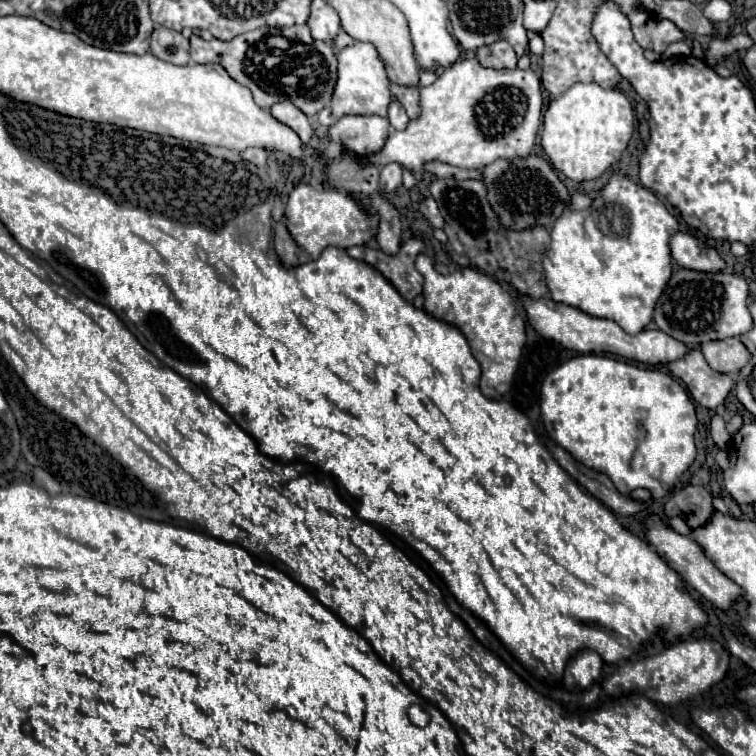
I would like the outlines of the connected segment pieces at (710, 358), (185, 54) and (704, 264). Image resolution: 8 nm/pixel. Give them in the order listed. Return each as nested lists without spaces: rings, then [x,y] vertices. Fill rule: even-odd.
[[[737,337],[701,343],[701,351],[709,367],[725,375],[735,375],[749,361],[749,351]]]
[[[155,25],[151,35],[151,53],[157,59],[163,59],[173,65],[189,63],[189,39],[185,39],[179,31],[171,31],[167,27]]]
[[[677,231],[671,239],[671,255],[673,259],[685,267],[695,271],[721,271],[725,267],[725,261],[717,255],[717,251],[709,245],[703,245],[697,237]],[[705,247],[705,253],[703,253]]]

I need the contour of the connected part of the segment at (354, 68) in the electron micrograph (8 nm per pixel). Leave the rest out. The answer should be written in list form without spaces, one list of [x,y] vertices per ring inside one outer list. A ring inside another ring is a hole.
[[[357,41],[351,47],[345,47],[337,55],[339,69],[337,69],[337,85],[331,99],[333,117],[341,119],[343,115],[379,115],[387,117],[387,107],[393,99],[389,89],[389,77],[379,59],[379,53],[371,43]]]

